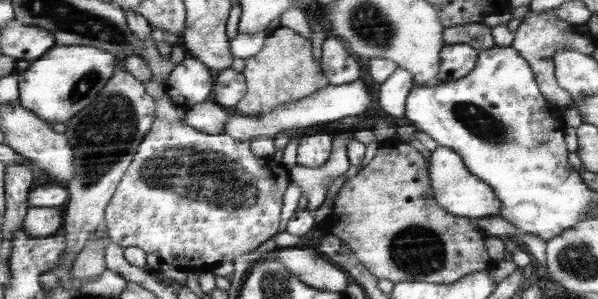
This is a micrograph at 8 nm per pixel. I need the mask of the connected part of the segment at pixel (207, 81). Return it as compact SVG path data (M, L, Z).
M185 56L164 80L164 92L185 110L210 99L215 80L200 59Z

